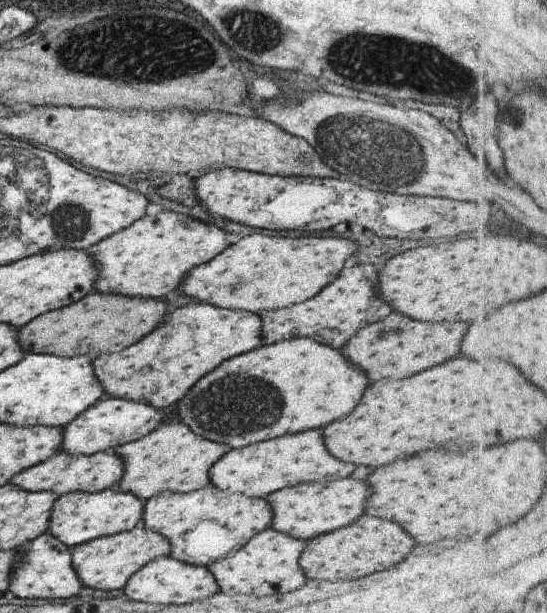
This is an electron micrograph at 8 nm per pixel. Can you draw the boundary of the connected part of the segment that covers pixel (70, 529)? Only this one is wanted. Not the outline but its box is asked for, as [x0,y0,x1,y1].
[49,488,145,546]

